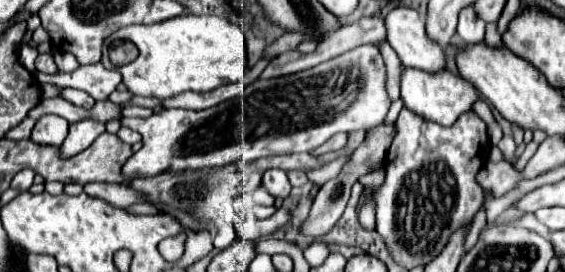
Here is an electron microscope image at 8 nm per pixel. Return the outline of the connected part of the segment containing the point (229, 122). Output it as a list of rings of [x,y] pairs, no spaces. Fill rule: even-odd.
[[[360,45],[340,57],[334,57],[330,61],[324,61],[308,71],[300,71],[300,73],[292,73],[292,75],[284,75],[284,77],[276,77],[276,79],[258,79],[254,81],[252,85],[246,87],[246,91],[240,95],[240,97],[234,97],[230,101],[222,101],[214,107],[208,107],[208,109],[202,109],[202,111],[190,111],[190,109],[164,109],[162,113],[154,113],[152,117],[148,119],[126,119],[122,117],[122,126],[126,126],[134,131],[137,131],[142,135],[142,149],[138,149],[136,153],[132,153],[132,157],[122,165],[122,175],[126,179],[136,179],[136,177],[154,177],[154,175],[160,175],[160,173],[174,173],[174,171],[186,171],[186,169],[204,169],[204,167],[222,167],[222,165],[230,165],[234,161],[256,161],[256,159],[262,159],[262,157],[274,157],[274,155],[286,155],[286,153],[308,153],[308,151],[314,151],[316,147],[320,147],[322,143],[326,143],[330,137],[334,137],[336,133],[340,131],[358,131],[358,129],[370,129],[378,123],[382,123],[382,119],[386,117],[388,113],[388,107],[390,107],[390,99],[388,99],[388,93],[386,93],[386,69],[384,69],[384,61],[382,61],[382,55],[380,51],[374,47],[374,45]]]

